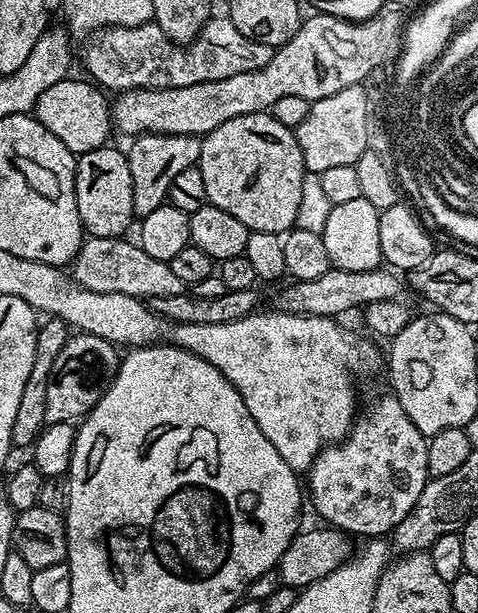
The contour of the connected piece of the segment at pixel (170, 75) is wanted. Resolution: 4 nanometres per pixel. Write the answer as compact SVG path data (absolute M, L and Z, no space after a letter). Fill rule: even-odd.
M227 16L211 17L203 25L203 31L186 44L169 40L154 20L136 26L106 27L94 35L93 41L95 43L87 54L87 70L92 74L90 77L107 92L185 88L189 84L209 80L226 80L229 76L237 76L237 72L265 68L273 53L269 44L261 44L237 32Z

